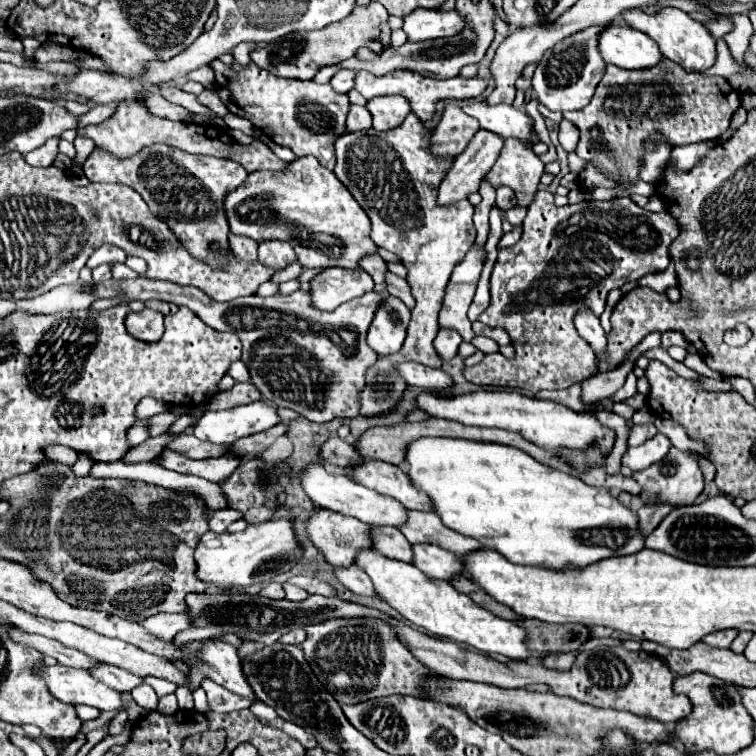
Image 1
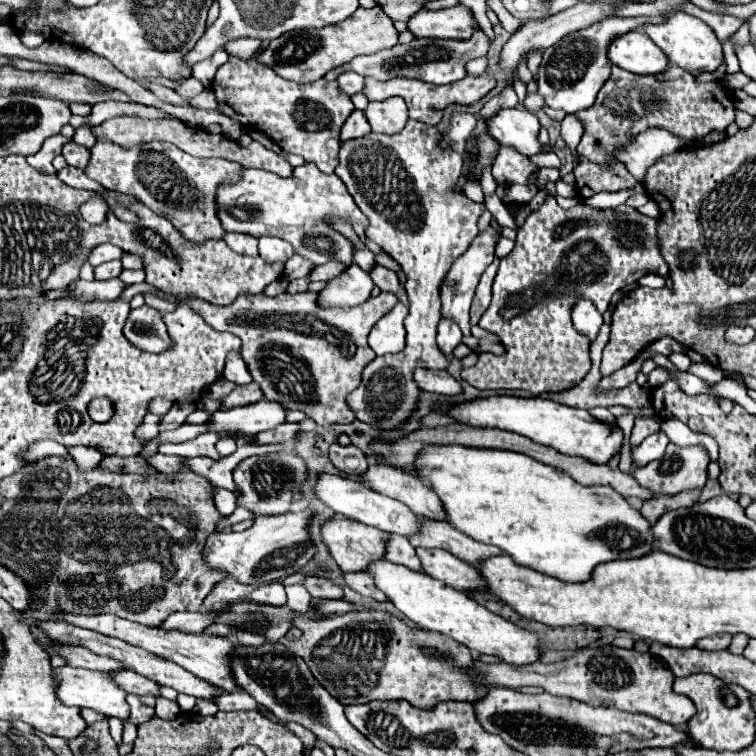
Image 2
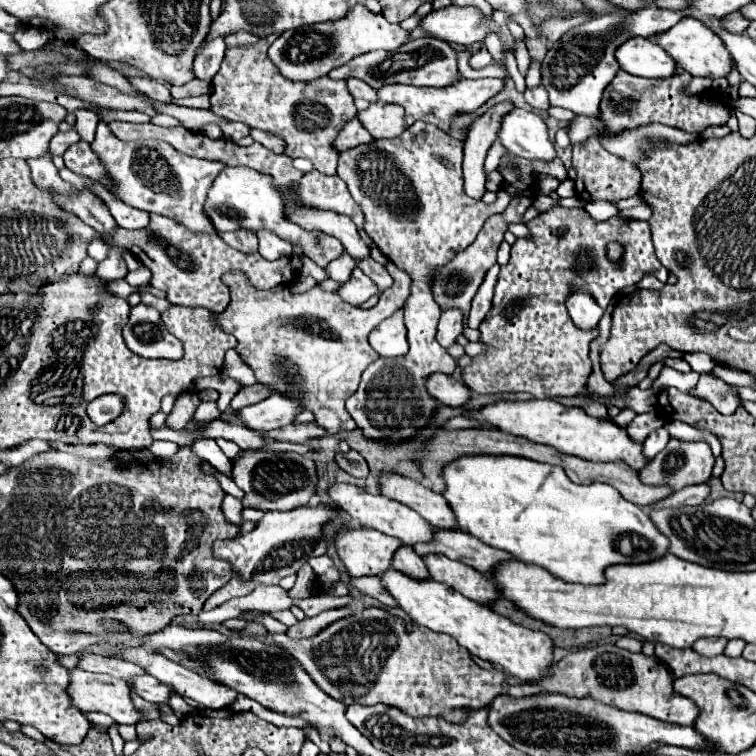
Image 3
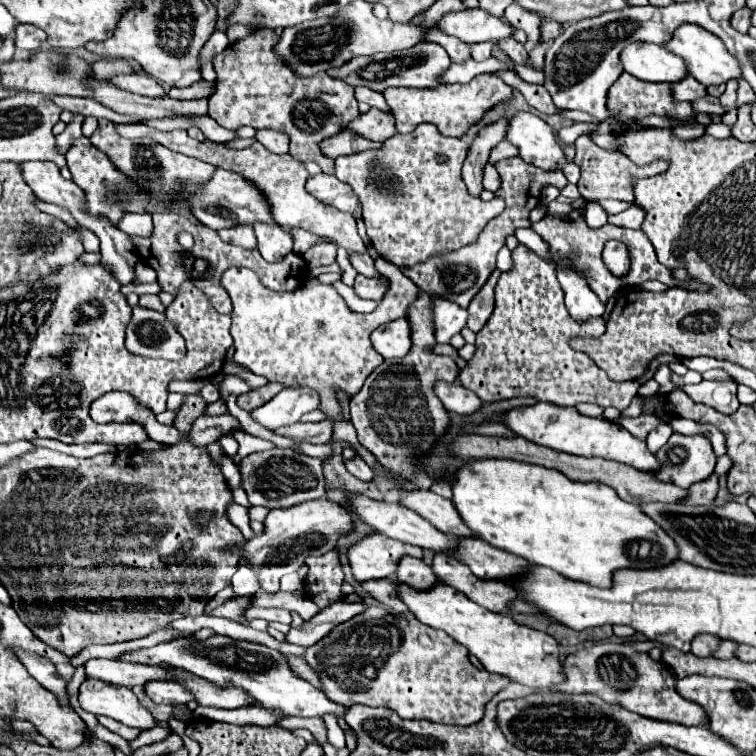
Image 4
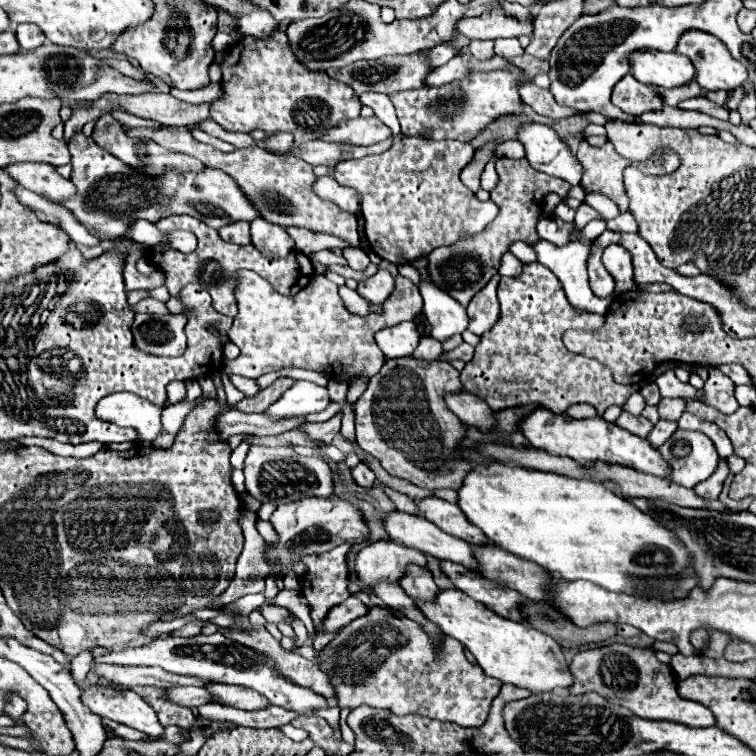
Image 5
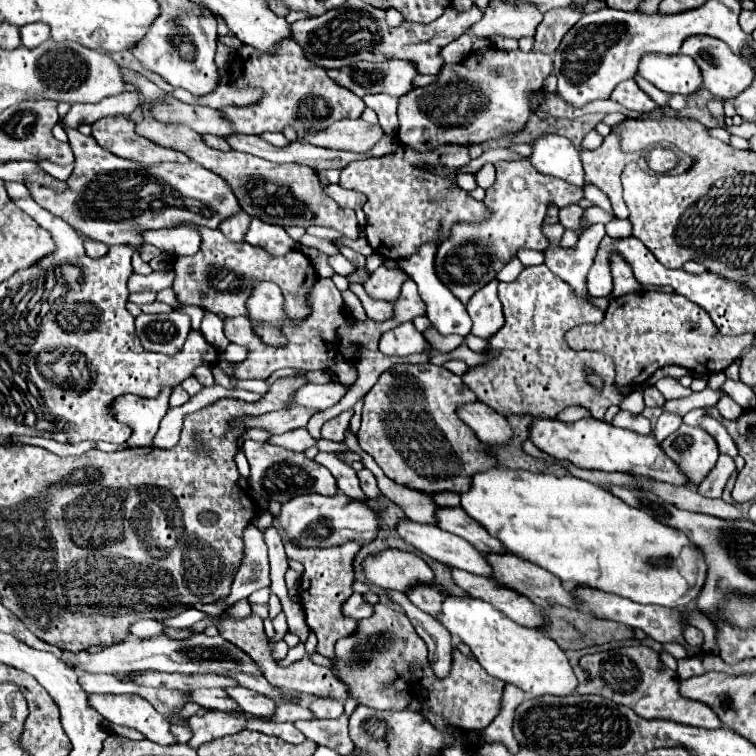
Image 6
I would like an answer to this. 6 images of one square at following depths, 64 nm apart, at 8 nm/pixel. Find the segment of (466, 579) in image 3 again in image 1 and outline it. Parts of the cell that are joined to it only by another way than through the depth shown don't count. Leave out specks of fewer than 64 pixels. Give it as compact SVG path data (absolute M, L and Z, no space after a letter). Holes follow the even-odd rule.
M414 544L412 546L414 560L412 564L428 574L430 578L438 580L450 580L454 574L462 574L460 558L456 558L452 552L434 546L434 544Z

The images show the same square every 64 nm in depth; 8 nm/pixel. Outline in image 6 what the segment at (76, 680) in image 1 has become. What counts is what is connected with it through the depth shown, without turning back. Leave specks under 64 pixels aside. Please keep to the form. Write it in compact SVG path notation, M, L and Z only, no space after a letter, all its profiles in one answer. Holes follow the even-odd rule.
M90 694L88 696L94 710L98 710L112 724L136 728L148 740L158 744L174 744L176 738L170 734L170 724L136 694Z

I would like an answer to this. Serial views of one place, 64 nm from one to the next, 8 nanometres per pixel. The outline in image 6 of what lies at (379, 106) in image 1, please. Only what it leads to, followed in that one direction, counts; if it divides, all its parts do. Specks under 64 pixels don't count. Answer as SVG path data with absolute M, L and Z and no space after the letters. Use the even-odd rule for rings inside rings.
M356 118L356 120L338 120L336 124L328 126L326 130L308 134L306 136L306 142L316 144L316 146L324 146L324 148L366 152L384 134L386 132L380 126L370 126L362 118Z

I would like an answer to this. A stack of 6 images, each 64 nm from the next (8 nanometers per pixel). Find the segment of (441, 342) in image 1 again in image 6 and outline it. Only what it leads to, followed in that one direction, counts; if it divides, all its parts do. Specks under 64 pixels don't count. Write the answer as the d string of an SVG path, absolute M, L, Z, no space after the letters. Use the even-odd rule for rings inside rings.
M424 244L414 256L406 258L406 260L398 260L398 266L408 272L408 276L418 284L418 292L426 304L426 316L428 320L432 322L432 326L442 334L442 336L448 336L448 334L460 334L460 336L466 336L472 328L472 320L466 312L466 306L438 280L436 272L434 272L434 254L436 254L436 246L432 244Z

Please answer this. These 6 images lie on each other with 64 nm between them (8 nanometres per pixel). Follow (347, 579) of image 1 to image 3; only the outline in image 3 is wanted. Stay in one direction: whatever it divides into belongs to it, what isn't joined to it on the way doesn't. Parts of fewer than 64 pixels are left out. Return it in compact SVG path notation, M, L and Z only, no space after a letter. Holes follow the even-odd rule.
M360 576L360 578L350 578L350 584L354 588L358 588L362 594L372 596L372 598L380 598L380 594L384 592L380 578L378 576Z

